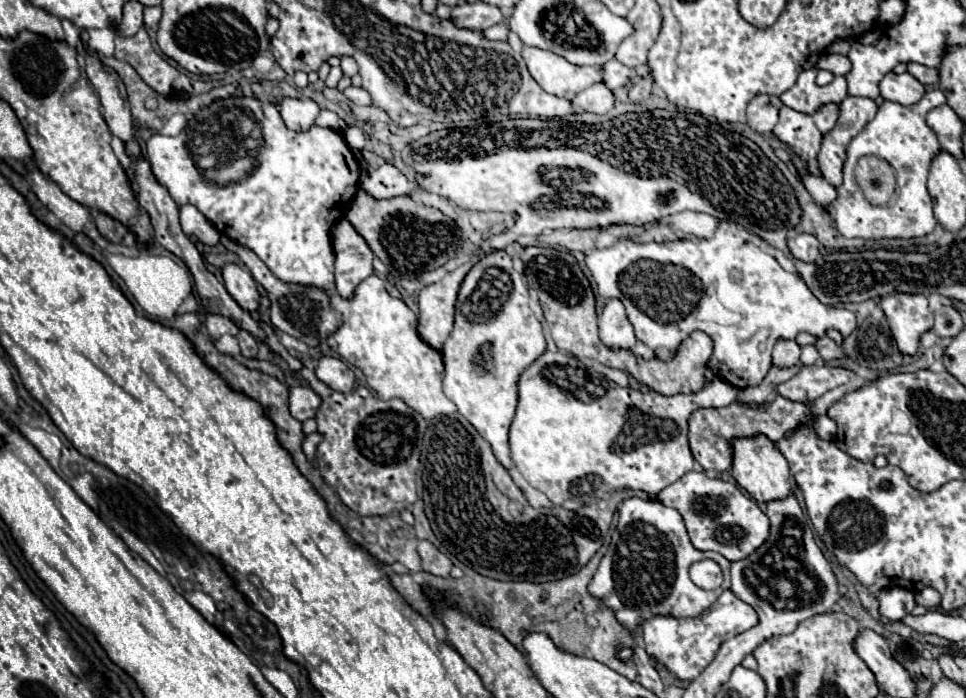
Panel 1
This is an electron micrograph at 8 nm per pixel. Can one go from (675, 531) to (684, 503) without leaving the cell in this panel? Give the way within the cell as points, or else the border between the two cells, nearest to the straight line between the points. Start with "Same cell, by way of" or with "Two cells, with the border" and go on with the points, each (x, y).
Two cells, with the border (657, 500), (667, 507), (675, 508), (681, 514), (689, 539), (695, 549), (720, 553), (725, 559), (732, 562)

